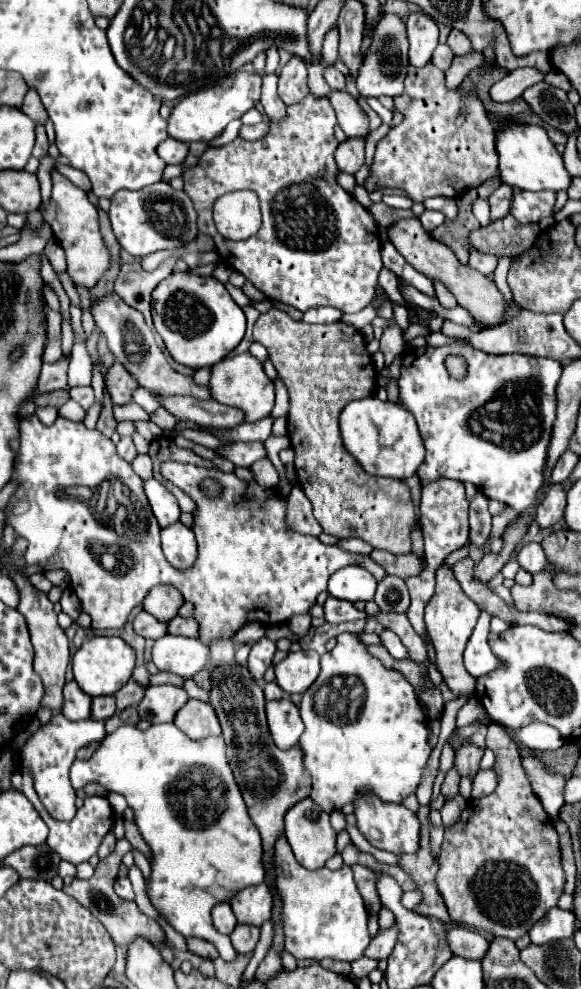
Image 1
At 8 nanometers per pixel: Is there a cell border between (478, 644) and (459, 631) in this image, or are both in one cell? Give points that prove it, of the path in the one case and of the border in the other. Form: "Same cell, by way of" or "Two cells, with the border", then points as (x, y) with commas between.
Two cells, with the border (477, 677), (472, 676), (466, 670), (463, 655), (468, 645), (468, 640), (476, 627), (481, 609)

